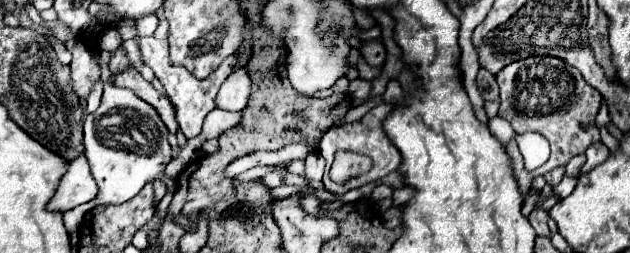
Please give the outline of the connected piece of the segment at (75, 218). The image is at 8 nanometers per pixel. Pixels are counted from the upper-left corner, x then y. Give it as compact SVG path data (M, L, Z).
M99 106L95 112L88 114L86 120L84 120L84 156L86 156L86 160L88 160L88 164L90 164L90 172L92 172L92 174L94 174L94 172L98 174L98 176L94 176L94 180L96 180L96 184L98 184L98 194L96 194L94 202L81 204L63 213L64 225L69 232L78 229L90 208L94 208L94 206L98 206L98 204L122 204L122 202L134 198L136 192L140 192L146 182L152 182L156 176L162 176L164 166L166 166L166 164L170 162L170 158L172 158L172 150L170 150L170 146L168 146L168 142L166 142L166 136L164 136L164 140L162 140L162 138L156 138L156 140L154 140L154 144L156 144L156 146L158 146L158 144L164 146L164 150L158 150L158 148L156 148L156 150L148 150L148 154L140 154L140 152L136 152L136 150L108 148L108 146L102 144L102 140L98 138L98 117L103 115L102 106Z

